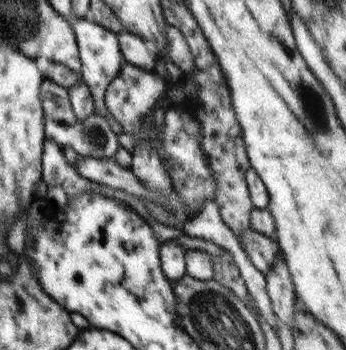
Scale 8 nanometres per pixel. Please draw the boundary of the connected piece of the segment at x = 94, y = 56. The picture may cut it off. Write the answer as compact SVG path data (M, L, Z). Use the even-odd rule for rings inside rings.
M90 17L73 19L72 27L76 36L75 40L78 44L78 52L82 65L80 71L82 80L87 84L93 96L96 112L100 112L100 115L104 116L109 122L112 130L119 135L123 133L123 127L111 112L109 112L104 102L104 94L107 90L107 86L109 86L109 83L119 74L121 66L125 64L119 42L117 41L117 34L95 23Z

